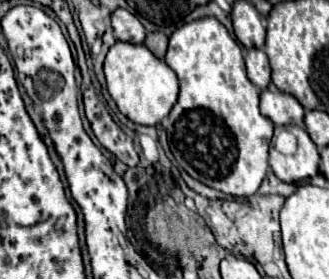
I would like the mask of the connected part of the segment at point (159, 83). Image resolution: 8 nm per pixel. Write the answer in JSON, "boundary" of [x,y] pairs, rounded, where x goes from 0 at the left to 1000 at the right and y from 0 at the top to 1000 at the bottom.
{"boundary":[[[356,143],[319,208],[319,280],[325,323],[350,358],[368,409],[380,409],[410,444],[477,452],[538,366],[538,272],[532,258],[483,215],[441,158],[392,158]]]}

